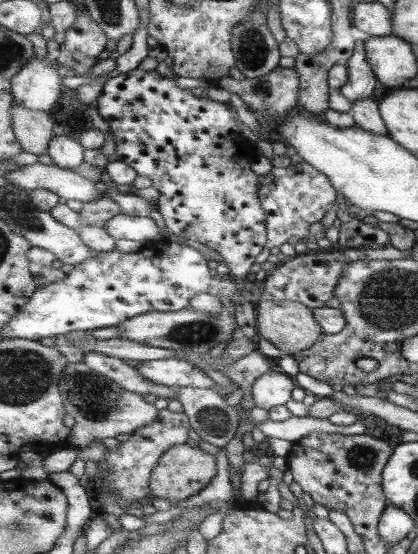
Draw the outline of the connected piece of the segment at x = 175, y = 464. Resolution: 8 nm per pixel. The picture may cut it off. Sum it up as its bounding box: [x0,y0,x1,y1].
[151,444,219,505]

